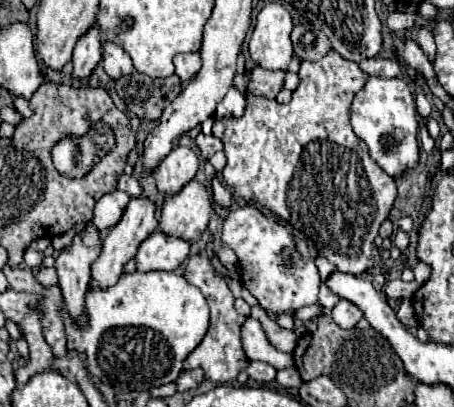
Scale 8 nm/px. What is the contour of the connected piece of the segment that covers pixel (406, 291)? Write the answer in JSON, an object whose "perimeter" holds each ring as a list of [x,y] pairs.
{"perimeter":[[[400,278],[396,280],[390,280],[386,286],[384,286],[384,292],[390,300],[402,300],[402,298],[412,298],[412,294],[420,288],[420,284],[416,280],[412,282],[404,282]]]}

